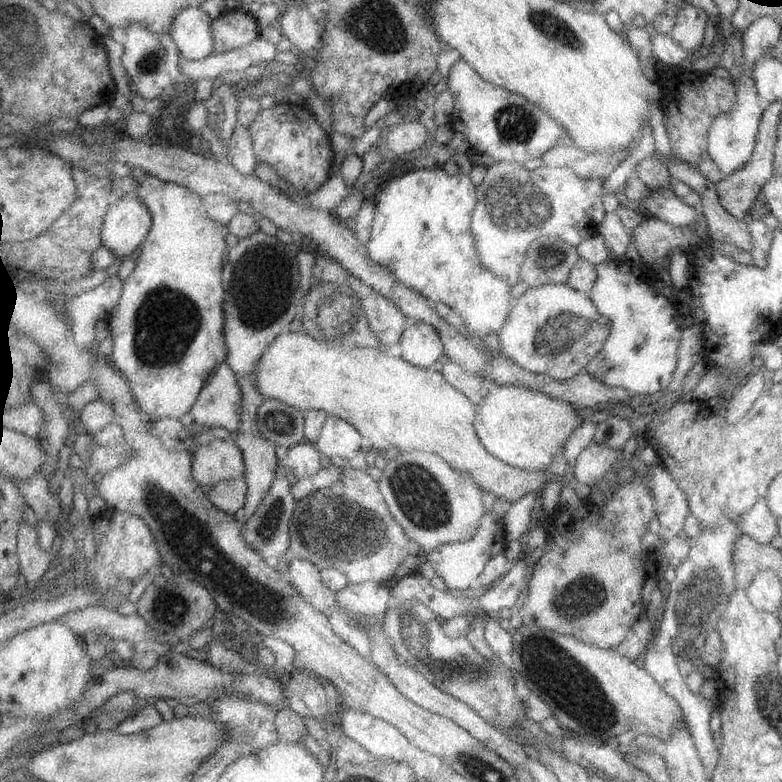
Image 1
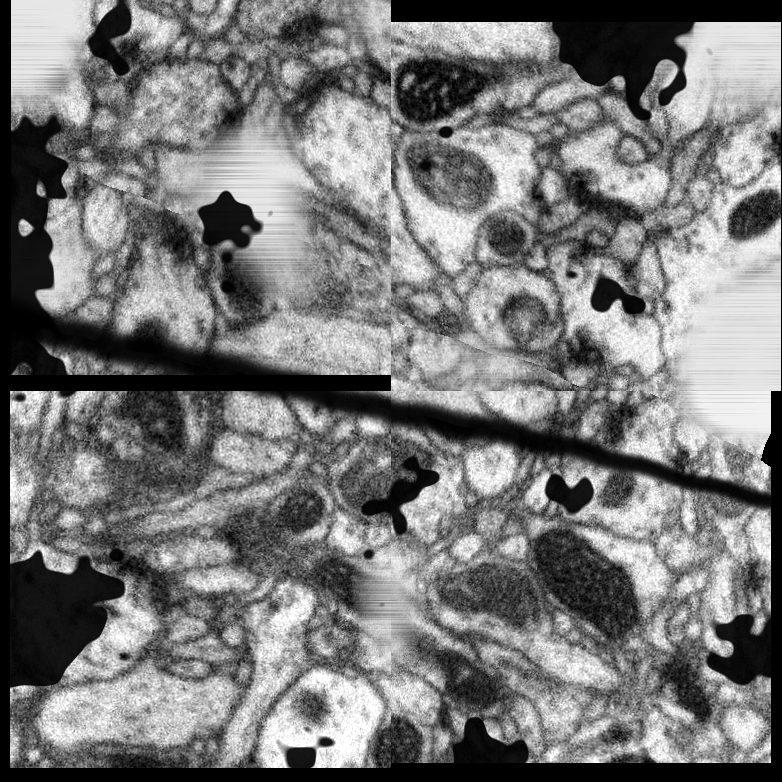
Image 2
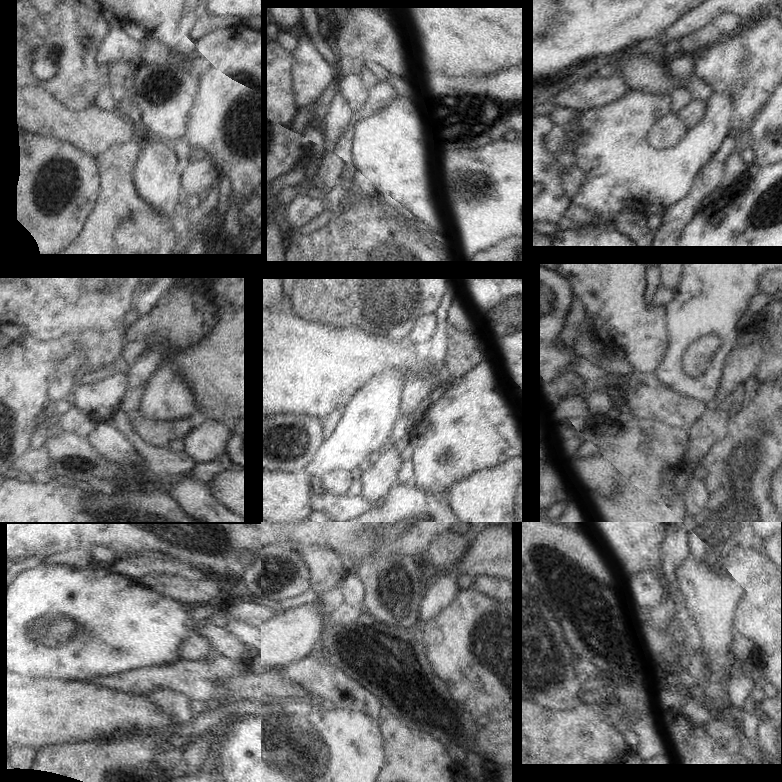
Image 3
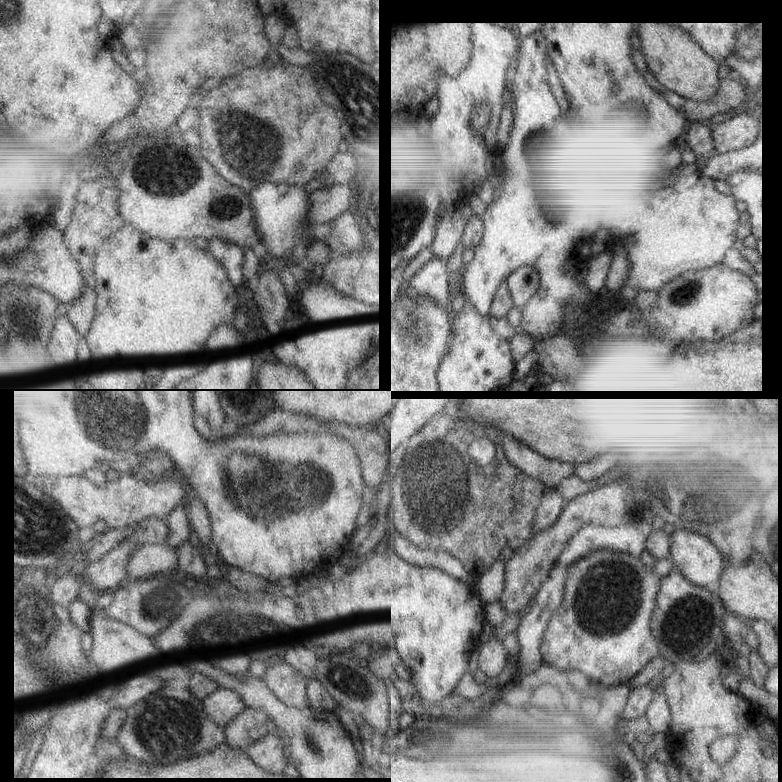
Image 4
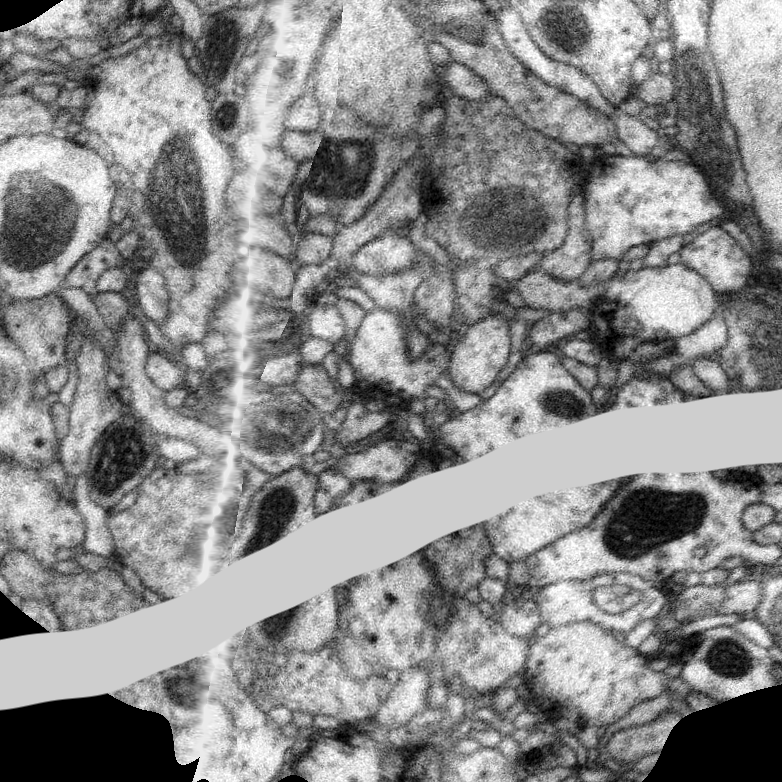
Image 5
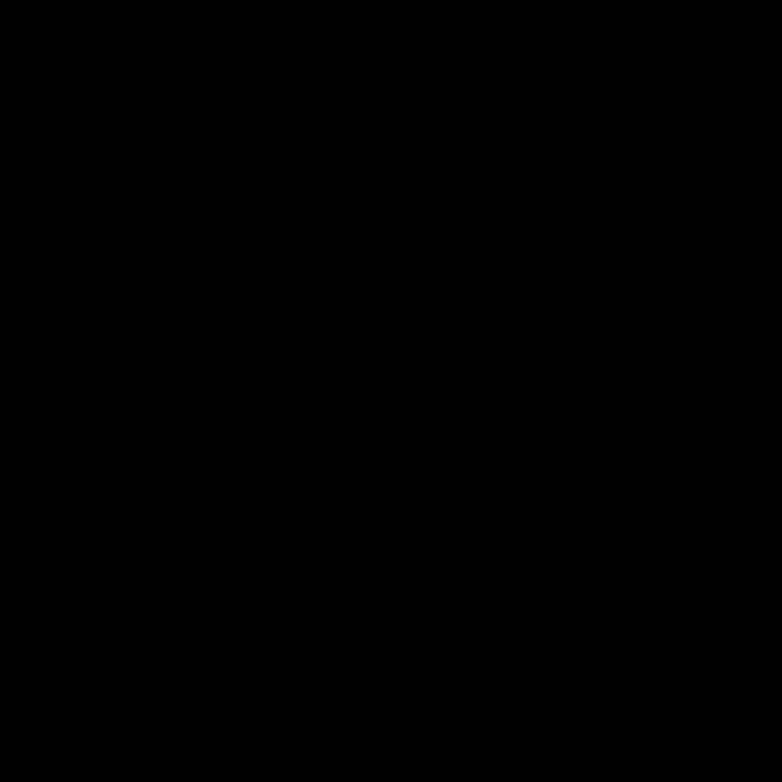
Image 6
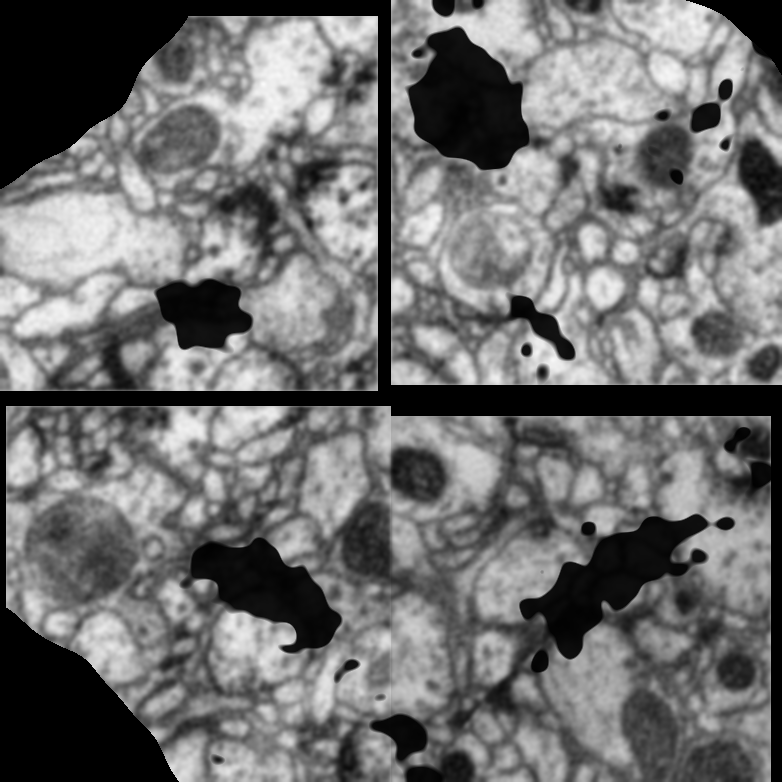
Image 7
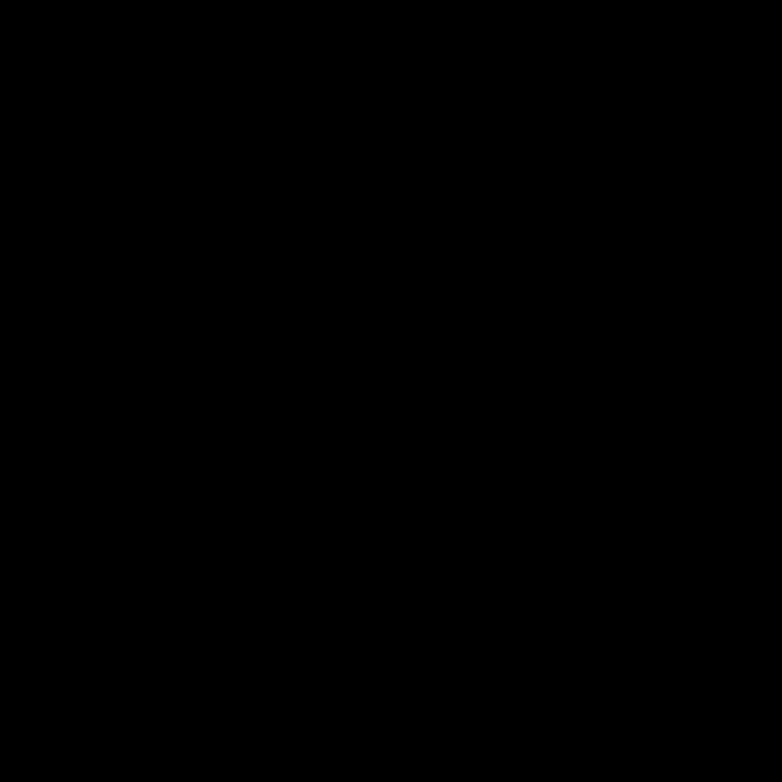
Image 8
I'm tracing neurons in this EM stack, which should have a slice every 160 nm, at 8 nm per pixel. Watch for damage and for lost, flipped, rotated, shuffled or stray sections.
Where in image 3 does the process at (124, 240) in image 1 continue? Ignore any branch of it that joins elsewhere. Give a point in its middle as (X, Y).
(158, 176)

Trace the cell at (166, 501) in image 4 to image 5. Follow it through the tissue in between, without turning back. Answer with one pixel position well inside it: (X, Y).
(95, 410)

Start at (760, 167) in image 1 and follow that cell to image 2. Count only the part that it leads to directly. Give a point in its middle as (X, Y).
(685, 158)

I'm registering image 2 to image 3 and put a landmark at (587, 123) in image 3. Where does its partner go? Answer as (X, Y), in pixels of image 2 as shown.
(556, 130)

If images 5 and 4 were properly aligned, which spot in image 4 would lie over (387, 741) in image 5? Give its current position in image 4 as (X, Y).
(37, 272)

